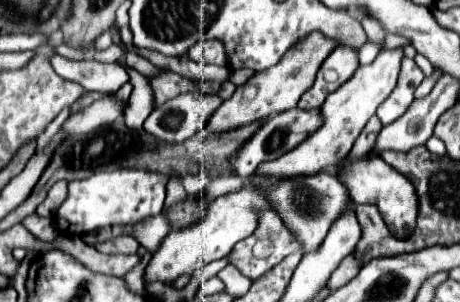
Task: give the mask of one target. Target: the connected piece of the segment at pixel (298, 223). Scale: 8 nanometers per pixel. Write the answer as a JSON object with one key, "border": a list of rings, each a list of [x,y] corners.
{"border":[[[320,172],[320,174],[310,174],[310,176],[296,176],[296,178],[266,178],[266,176],[248,176],[248,178],[218,178],[212,180],[210,186],[206,188],[206,194],[212,198],[238,192],[248,184],[256,184],[256,188],[264,194],[268,206],[276,210],[286,224],[286,228],[294,234],[296,242],[302,244],[302,252],[314,252],[320,248],[324,242],[330,226],[334,220],[338,220],[348,208],[350,208],[350,196],[344,184],[330,172]]]}

